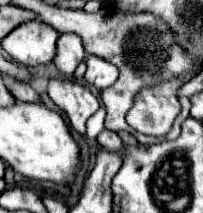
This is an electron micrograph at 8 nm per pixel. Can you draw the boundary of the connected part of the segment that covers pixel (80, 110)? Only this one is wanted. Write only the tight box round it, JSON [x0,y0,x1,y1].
[48,80,100,134]

